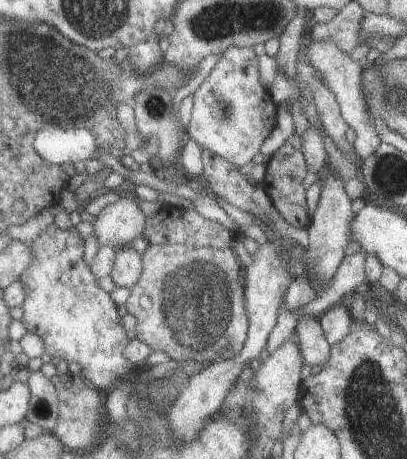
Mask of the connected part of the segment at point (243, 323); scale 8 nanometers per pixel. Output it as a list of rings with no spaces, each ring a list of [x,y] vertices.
[[[186,243],[151,245],[143,254],[144,274],[132,289],[127,310],[137,320],[137,334],[155,351],[166,352],[176,361],[215,363],[238,356],[247,344],[251,317],[247,309],[245,268],[235,250],[216,247],[193,247]]]

